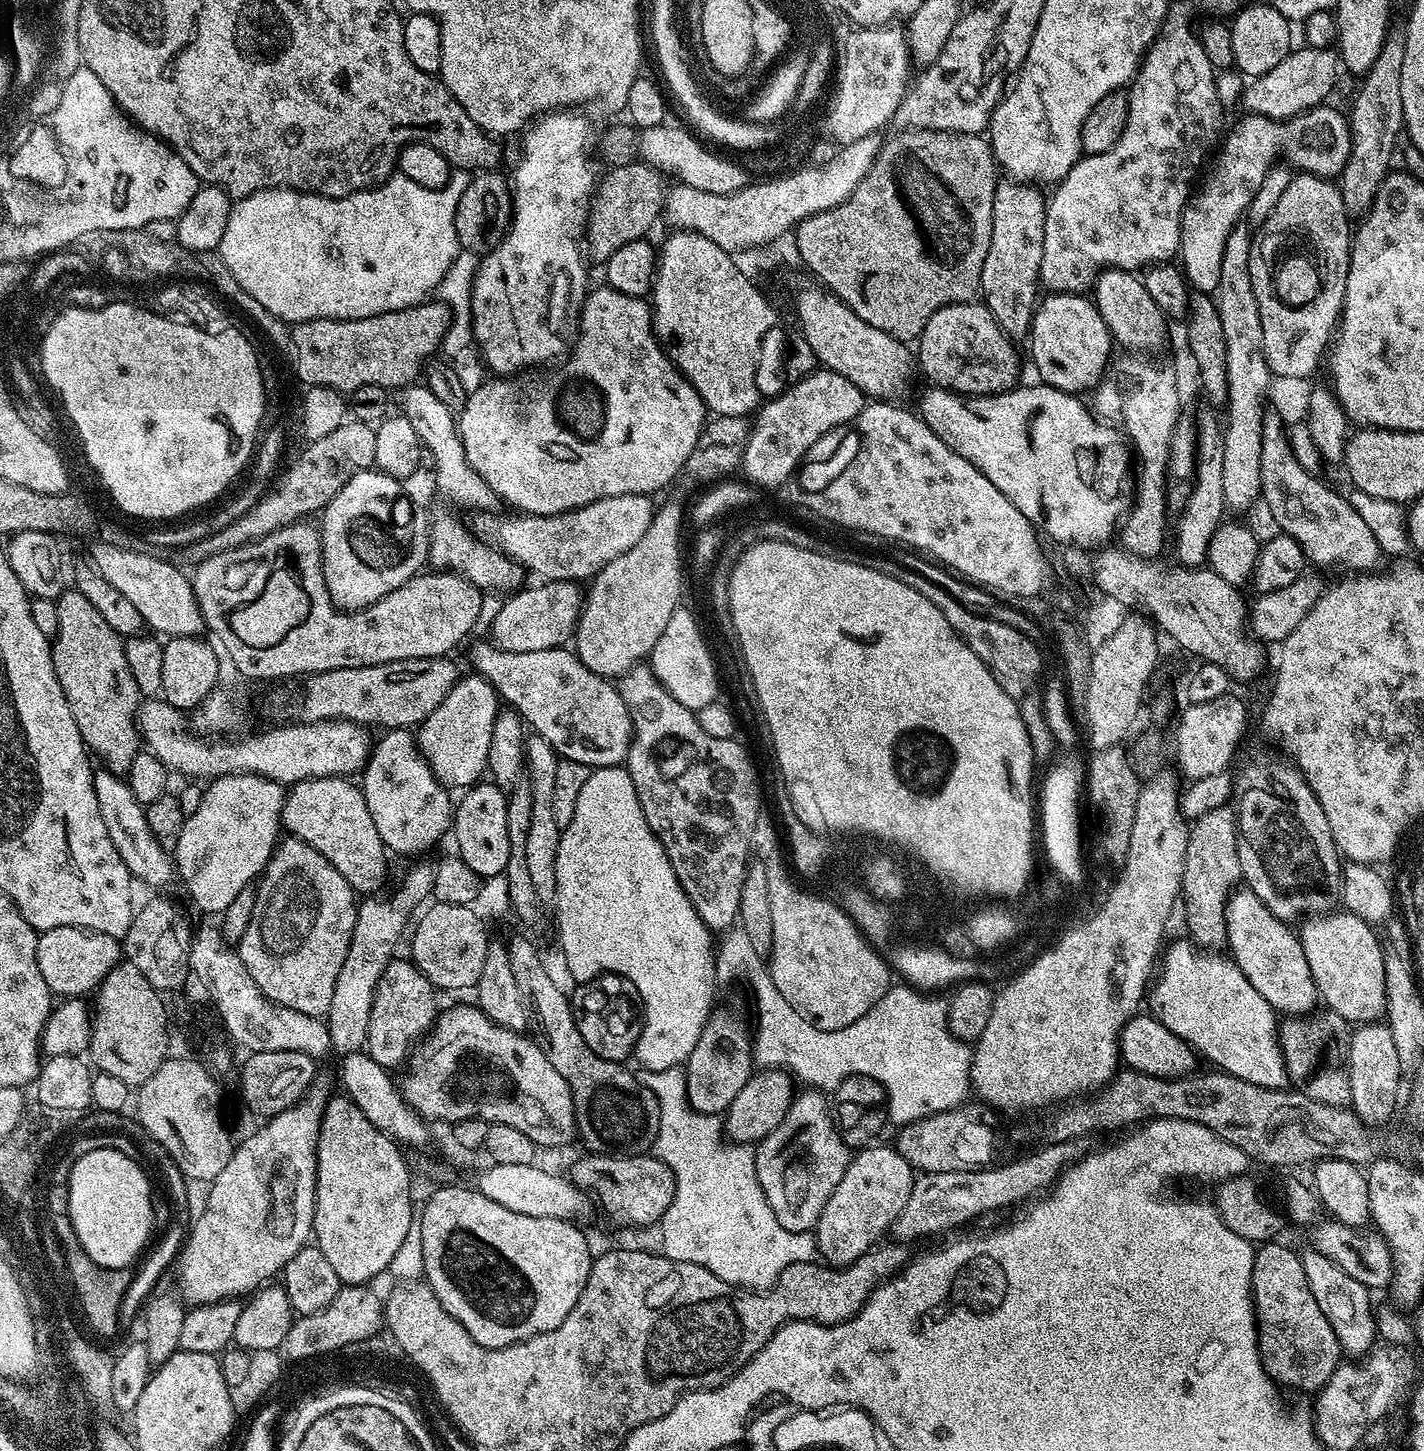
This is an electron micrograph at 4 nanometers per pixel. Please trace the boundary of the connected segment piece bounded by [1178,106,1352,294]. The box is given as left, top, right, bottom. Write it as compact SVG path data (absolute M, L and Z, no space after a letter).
M1328 107L1311 108L1309 112L1285 121L1248 114L1229 136L1227 133L1223 137L1224 149L1215 153L1216 165L1207 169L1208 177L1206 172L1204 185L1202 180L1195 189L1180 223L1178 260L1185 280L1195 291L1215 293L1218 278L1222 278L1222 254L1226 238L1247 213L1263 176L1277 163L1276 156L1284 155L1284 160L1301 173L1325 178L1339 177L1350 154L1352 129L1348 126L1345 113Z

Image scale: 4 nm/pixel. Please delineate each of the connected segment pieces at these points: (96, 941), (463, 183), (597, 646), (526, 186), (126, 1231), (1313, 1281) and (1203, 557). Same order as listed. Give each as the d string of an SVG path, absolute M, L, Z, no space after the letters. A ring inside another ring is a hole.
M54 927L53 930L39 933L36 945L38 970L47 988L60 998L82 998L86 992L95 991L123 957L123 947L117 937L82 927Z
M456 170L446 182L446 186L438 190L426 190L426 186L418 186L418 182L410 182L410 178L393 174L375 188L370 188L366 192L355 192L337 200L332 200L328 196L313 196L311 192L295 192L293 188L267 188L233 203L232 217L226 234L222 234L218 256L232 271L238 286L246 290L246 294L250 294L254 302L262 302L262 306L266 306L270 314L292 326L310 319L362 319L370 318L371 315L386 314L387 311L402 310L404 307L414 307L427 301L439 289L446 270L450 270L450 262L454 262L456 255L462 251L454 230L454 210L458 206L458 198L462 190L466 190L472 177L471 171Z
M668 500L664 505L657 507L652 514L650 527L646 529L646 534L642 534L642 538L638 538L638 542L634 542L634 546L630 546L630 550L626 550L626 554L618 554L618 558L614 558L614 562L606 565L599 574L591 581L590 587L587 589L586 595L582 600L580 610L580 618L576 621L576 630L574 633L574 651L576 657L582 661L587 668L594 670L594 674L605 678L619 678L624 673L629 672L632 668L637 667L643 658L651 657L652 648L658 642L658 638L662 638L662 630L666 630L666 622L670 622L670 614L674 614L677 608L681 607L680 587L684 584L684 576L680 573L680 535L684 532L684 520L686 524L686 508L679 504L676 500Z
M550 111L540 116L523 133L522 137L524 137L524 141L520 144L520 161L517 162L512 176L510 175L510 191L512 194L511 225L508 233L504 235L504 239L500 241L500 245L497 248L493 248L491 252L481 259L480 269L476 271L476 277L472 283L472 339L478 345L478 348L480 344L480 352L484 355L484 360L488 363L489 370L492 371L489 373L495 374L500 378L511 377L514 374L512 372L524 367L526 364L534 364L542 360L552 360L555 356L560 355L560 357L563 357L569 351L570 341L574 336L574 321L579 317L581 307L586 299L586 293L590 288L590 283L588 284L588 268L583 264L584 256L580 253L580 244L585 239L587 223L587 215L580 213L580 203L584 199L587 201L593 195L594 189L598 184L598 176L592 173L592 152L594 156L594 132L592 136L592 124L580 112L583 111ZM536 220L540 220L541 230L556 244L536 244L535 238L532 237L532 227L535 226Z
M95 1146L84 1150L82 1158L74 1162L69 1176L68 1217L78 1234L82 1250L86 1250L88 1257L98 1266L128 1268L131 1260L140 1251L145 1251L144 1243L152 1232L152 1188L138 1164L118 1149L98 1149Z
M1311 1246L1305 1248L1305 1252L1299 1253L1299 1258L1302 1270L1306 1270L1306 1278L1310 1282L1310 1294L1314 1294L1318 1307L1321 1308L1322 1314L1326 1314L1330 1326L1334 1326L1341 1353L1348 1355L1349 1352L1352 1355L1349 1357L1352 1358L1363 1357L1372 1351L1378 1340L1376 1314L1374 1303L1372 1304L1373 1293L1366 1286L1362 1286L1358 1278L1350 1278L1346 1270L1334 1266L1334 1262L1326 1258L1326 1254L1317 1252Z
M1207 410L1201 416L1195 417L1196 421L1196 479L1192 482L1192 493L1186 502L1186 506L1179 509L1178 516L1180 521L1175 521L1174 532L1176 528L1176 556L1181 565L1184 566L1200 566L1208 559L1208 551L1210 550L1210 538L1214 538L1214 534L1225 523L1226 509L1224 507L1224 495L1222 494L1222 446L1224 445L1224 434L1222 431L1222 420L1220 420L1215 411Z

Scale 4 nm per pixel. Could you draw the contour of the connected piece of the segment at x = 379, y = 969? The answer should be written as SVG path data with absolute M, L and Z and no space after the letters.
M431 863L416 864L401 878L400 885L389 896L372 894L359 901L350 946L346 950L346 962L342 962L342 970L338 970L338 982L334 982L334 998L330 998L326 1013L329 1042L333 1049L341 1048L341 1053L347 1054L359 1052L367 1045L370 1010L378 978L382 978L386 966L394 958L395 952L392 951L395 950L396 943L403 936L405 939L409 927L408 912L415 913L425 903L423 900L432 896L435 872Z

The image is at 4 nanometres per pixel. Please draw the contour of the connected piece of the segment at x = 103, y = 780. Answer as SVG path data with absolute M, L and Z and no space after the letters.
M107 770L93 771L94 795L98 797L98 810L102 810L102 822L110 834L110 842L118 850L122 862L137 881L149 884L152 888L164 888L174 880L174 860L170 852L163 848L147 824L145 805L134 798L127 779L123 775Z

